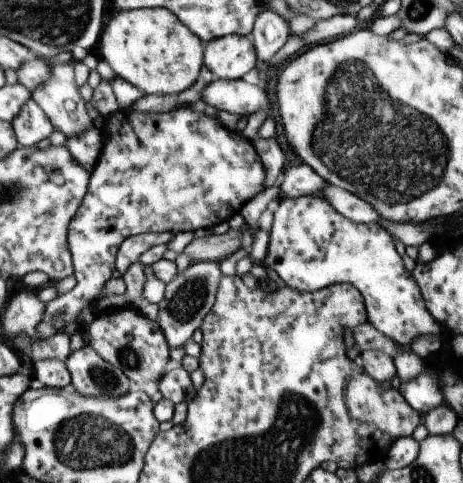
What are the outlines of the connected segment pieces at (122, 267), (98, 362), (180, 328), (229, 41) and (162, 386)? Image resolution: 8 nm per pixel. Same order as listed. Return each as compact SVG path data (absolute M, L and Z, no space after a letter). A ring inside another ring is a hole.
M143 233L139 236L132 236L127 239L120 249L118 249L118 259L116 262L117 275L123 276L127 272L127 268L135 264L141 254L145 254L149 248L159 246L159 244L167 244L175 238L175 233Z
M85 344L72 352L66 360L72 374L75 390L89 398L118 397L129 394L129 377L99 352L91 344Z
M191 262L184 272L179 272L173 282L168 283L164 299L158 304L157 321L162 325L171 348L186 348L195 330L200 330L206 316L211 314L217 300L223 272L218 262Z
M227 35L206 43L206 68L214 78L243 78L257 68L258 62L258 49L251 36Z
M183 364L163 375L159 380L158 390L175 406L183 402L190 403L198 393L193 384L192 373L187 372Z

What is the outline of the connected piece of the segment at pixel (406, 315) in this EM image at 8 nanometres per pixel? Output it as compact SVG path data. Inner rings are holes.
M301 196L301 197L282 197L273 206L273 223L271 226L271 231L269 235L269 244L267 247L267 254L262 261L264 266L269 268L273 268L275 272L279 273L279 276L288 284L289 287L293 287L297 289L299 292L308 292L312 293L315 291L321 291L322 288L331 287L335 284L339 283L347 283L351 284L361 294L361 298L363 298L363 306L365 306L366 312L366 321L383 334L387 338L391 339L394 343L399 345L408 346L410 342L420 335L433 336L441 340L443 335L445 335L444 329L441 325L432 318L431 314L427 312L427 308L425 308L425 304L423 302L423 298L421 298L421 294L419 292L419 288L417 288L417 284L415 284L415 280L413 280L410 273L405 270L404 264L402 263L402 258L395 251L395 247L393 247L393 242L391 236L379 226L377 223L371 224L359 224L355 223L352 220L347 220L347 217L344 217L342 213L335 212L334 207L326 201L323 197L319 196Z

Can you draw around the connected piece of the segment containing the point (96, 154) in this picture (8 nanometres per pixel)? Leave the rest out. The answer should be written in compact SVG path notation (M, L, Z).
M91 128L91 130L87 130L83 136L79 136L75 140L73 138L71 140L67 139L66 144L75 160L78 160L79 164L83 165L83 168L92 170L97 166L103 152L102 131L97 128Z

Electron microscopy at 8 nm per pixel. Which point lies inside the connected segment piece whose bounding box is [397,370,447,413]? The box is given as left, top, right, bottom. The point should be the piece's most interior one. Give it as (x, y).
(422, 393)

